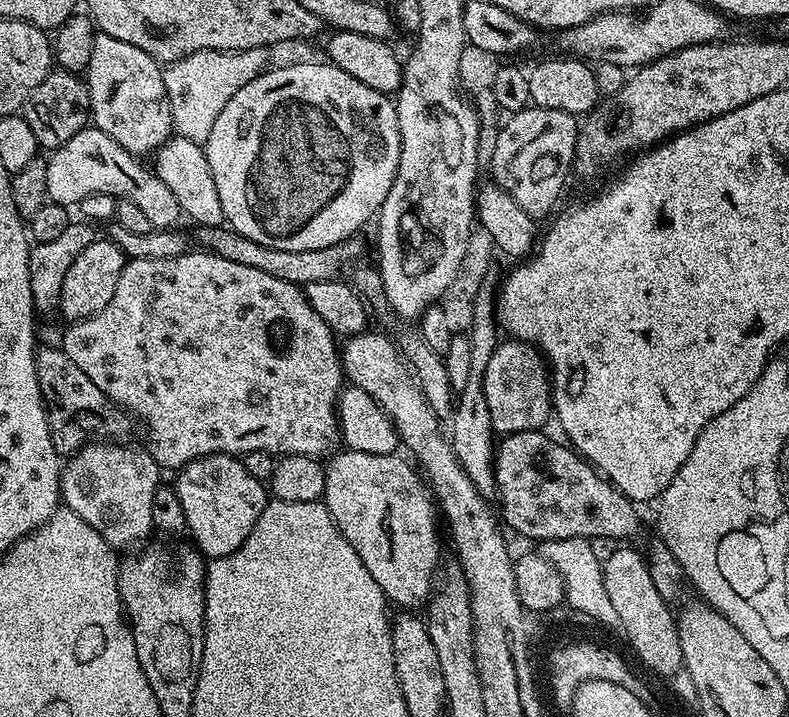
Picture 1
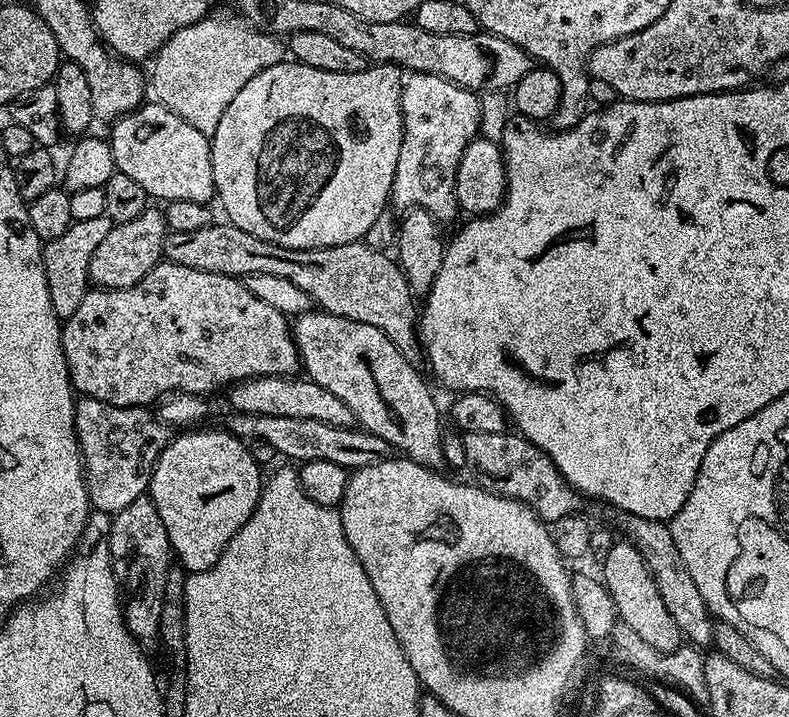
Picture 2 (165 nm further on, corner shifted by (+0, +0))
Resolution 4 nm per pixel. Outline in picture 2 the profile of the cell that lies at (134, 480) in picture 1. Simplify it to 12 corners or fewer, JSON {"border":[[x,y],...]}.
{"border":[[147,495],[112,516],[108,554],[124,621],[160,634],[174,553]]}

